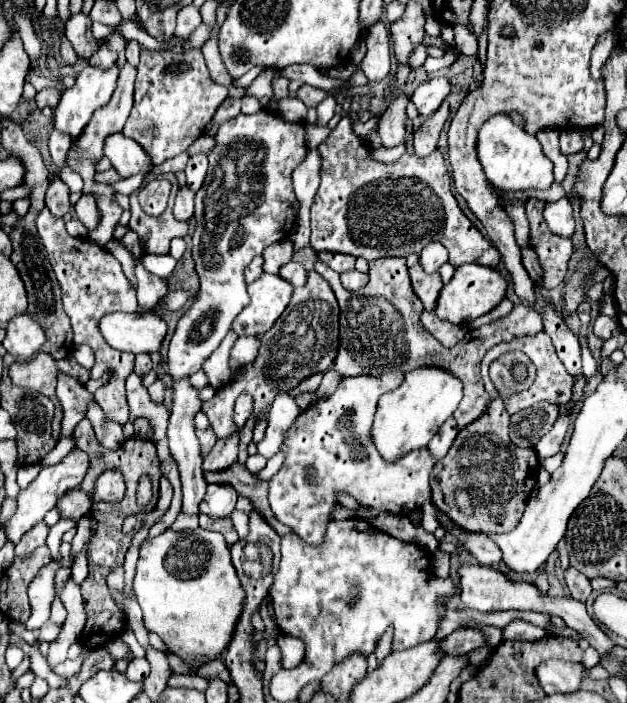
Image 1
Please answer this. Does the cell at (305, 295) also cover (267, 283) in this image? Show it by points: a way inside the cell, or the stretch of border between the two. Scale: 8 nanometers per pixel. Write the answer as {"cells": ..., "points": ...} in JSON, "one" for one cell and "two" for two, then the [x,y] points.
{"cells":"two","points":[[257,335],[265,334],[274,327],[276,320],[286,311],[286,306],[290,303],[294,287]]}

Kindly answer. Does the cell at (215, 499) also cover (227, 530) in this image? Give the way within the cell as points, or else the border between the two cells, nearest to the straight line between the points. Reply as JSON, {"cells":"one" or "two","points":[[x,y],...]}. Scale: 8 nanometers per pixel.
{"cells":"two","points":[[199,514],[205,514],[211,516],[212,518],[231,517]]}

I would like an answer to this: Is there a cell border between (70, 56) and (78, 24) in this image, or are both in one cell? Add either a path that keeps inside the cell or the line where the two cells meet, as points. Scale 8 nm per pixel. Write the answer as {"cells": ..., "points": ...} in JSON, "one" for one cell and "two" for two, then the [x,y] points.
{"cells":"two","points":[[61,31],[66,35],[66,38],[70,40],[72,46],[74,47],[74,50],[76,51],[76,54],[79,57]]}

